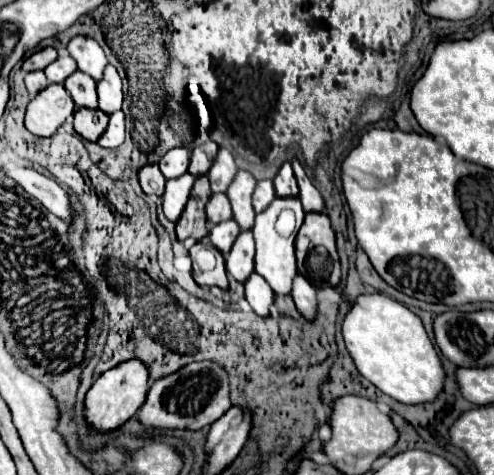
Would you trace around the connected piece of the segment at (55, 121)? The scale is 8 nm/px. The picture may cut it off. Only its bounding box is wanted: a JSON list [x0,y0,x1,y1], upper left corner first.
[25,83,75,137]

